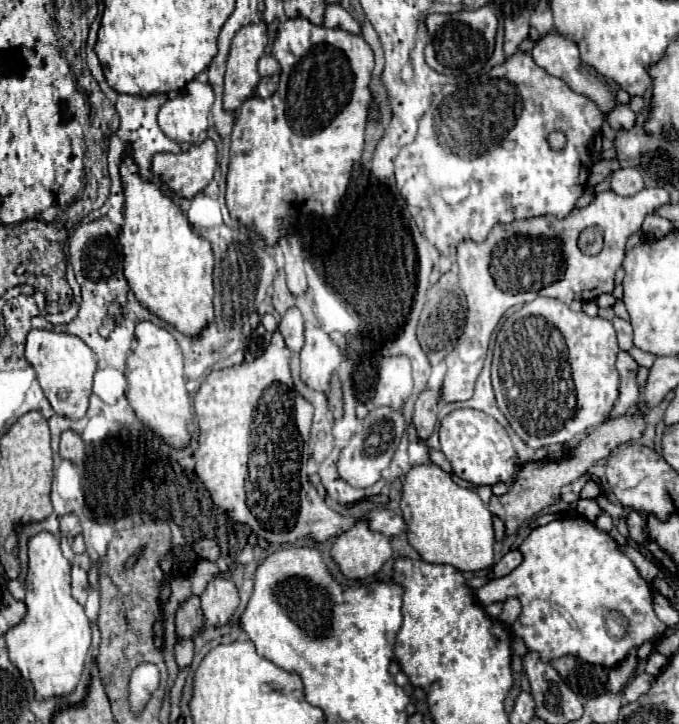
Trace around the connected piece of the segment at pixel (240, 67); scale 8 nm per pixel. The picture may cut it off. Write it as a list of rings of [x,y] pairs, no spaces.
[[[265,22],[243,26],[235,34],[225,72],[225,96],[223,96],[225,112],[237,112],[237,108],[245,100],[255,96],[257,84],[261,80],[257,72],[257,62],[263,56],[265,46],[267,46]]]

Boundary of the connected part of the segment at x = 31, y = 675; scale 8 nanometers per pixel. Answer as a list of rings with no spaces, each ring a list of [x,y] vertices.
[[[39,532],[29,540],[25,604],[27,616],[5,634],[9,660],[33,684],[37,700],[69,696],[83,674],[85,656],[91,646],[91,626],[83,606],[71,596],[71,564],[51,532]]]

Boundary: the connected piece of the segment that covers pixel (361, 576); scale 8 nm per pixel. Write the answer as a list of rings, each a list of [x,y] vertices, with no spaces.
[[[359,522],[351,530],[339,534],[331,546],[331,558],[347,580],[365,580],[373,576],[391,556],[391,540],[369,530],[367,522]]]

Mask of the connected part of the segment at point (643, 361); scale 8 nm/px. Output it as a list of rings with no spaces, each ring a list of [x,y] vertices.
[[[631,348],[629,354],[635,358],[635,362],[639,362],[639,366],[645,366],[645,368],[651,368],[653,362],[655,362],[655,358],[657,358],[655,354],[643,352],[643,350],[639,350],[639,348]]]

